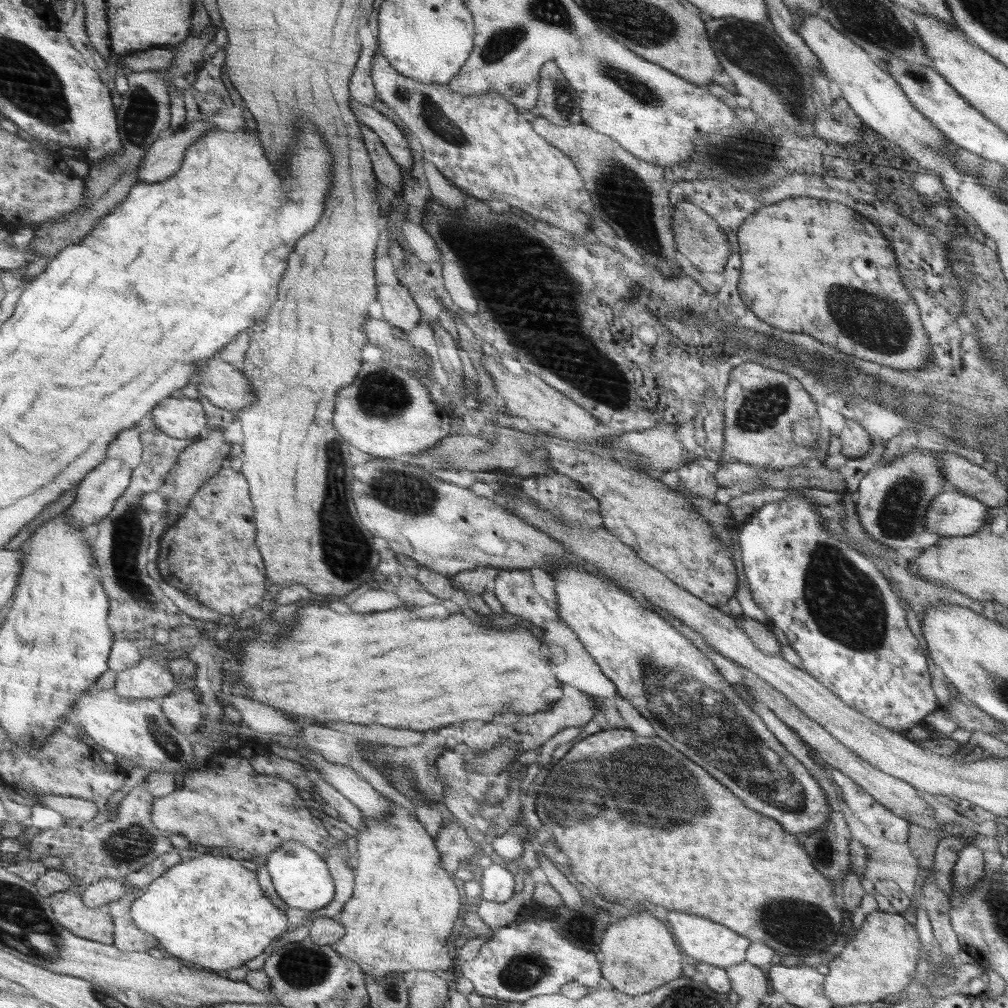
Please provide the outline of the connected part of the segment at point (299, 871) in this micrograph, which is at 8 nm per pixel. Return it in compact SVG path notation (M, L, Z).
M286 841L284 845L276 848L276 851L272 851L265 868L270 874L275 892L290 907L314 912L327 907L335 897L335 878L327 861L300 841Z

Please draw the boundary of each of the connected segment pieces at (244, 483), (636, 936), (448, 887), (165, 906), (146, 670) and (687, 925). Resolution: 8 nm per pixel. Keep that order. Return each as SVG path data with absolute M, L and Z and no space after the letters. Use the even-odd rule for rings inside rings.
M231 467L223 468L198 490L188 512L166 532L166 536L160 542L156 564L162 571L164 581L190 598L219 613L239 618L246 608L258 604L264 596L264 562L254 544L256 534L255 504L252 503L247 477L242 471L238 472Z
M646 910L610 924L600 942L602 944L597 949L603 959L603 975L607 986L620 989L630 996L654 991L682 974L682 954L676 948L672 934L662 921Z
M392 801L392 807L390 807L390 815L386 819L374 819L374 817L368 817L363 815L364 829L358 829L358 835L356 836L356 842L358 847L356 848L356 854L358 857L355 859L355 889L354 895L348 900L347 905L343 908L343 911L338 915L338 922L344 925L345 934L342 939L339 939L334 943L333 949L337 953L340 953L342 957L348 957L352 961L356 961L356 964L360 965L362 969L362 975L366 978L366 975L370 975L372 979L380 979L380 977L386 977L386 975L392 975L392 973L405 973L411 970L432 972L438 969L446 970L450 966L448 962L448 954L445 953L444 942L450 935L450 930L453 930L452 926L455 926L454 920L458 919L458 912L460 912L460 892L452 880L452 874L448 873L442 866L442 855L436 848L436 841L432 839L432 836L424 830L424 826L418 822L416 814L408 813L408 810L402 805Z
M202 856L186 860L150 885L132 908L136 925L154 934L170 955L196 964L196 969L230 971L264 953L278 934L287 931L287 914L264 896L256 874L246 870L240 859Z
M144 655L140 664L118 675L116 687L120 695L130 699L161 699L175 692L177 679L168 664L152 661L152 658Z
M670 910L666 914L666 920L670 923L672 933L675 934L676 940L679 941L680 948L684 950L685 955L698 961L722 968L736 965L745 960L747 949L751 945L751 941L747 937L736 933L735 930L726 927L726 925L710 920L708 917Z

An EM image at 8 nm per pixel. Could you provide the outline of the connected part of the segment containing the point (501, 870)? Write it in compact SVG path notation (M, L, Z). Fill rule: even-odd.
M494 862L488 868L479 870L478 875L482 884L480 897L482 900L501 904L507 902L514 895L515 874L506 870L504 864Z

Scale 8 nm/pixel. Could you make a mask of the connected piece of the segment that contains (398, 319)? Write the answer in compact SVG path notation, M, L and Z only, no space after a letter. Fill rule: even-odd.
M400 282L396 286L378 284L376 301L381 304L384 318L406 332L416 327L422 317L414 296Z

